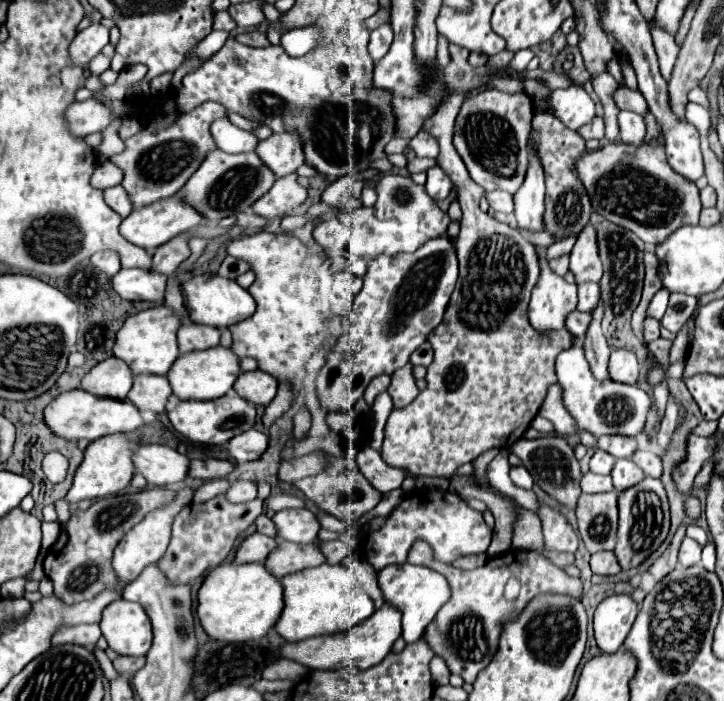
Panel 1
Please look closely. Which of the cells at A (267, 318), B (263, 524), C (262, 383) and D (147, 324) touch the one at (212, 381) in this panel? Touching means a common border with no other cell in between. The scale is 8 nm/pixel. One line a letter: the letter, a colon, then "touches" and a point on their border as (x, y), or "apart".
A: touches (235, 353)
B: apart
C: touches (236, 379)
D: touches (172, 363)

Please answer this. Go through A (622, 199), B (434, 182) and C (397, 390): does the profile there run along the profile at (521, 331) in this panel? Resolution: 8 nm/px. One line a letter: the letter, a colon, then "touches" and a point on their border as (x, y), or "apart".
A: apart
B: touches (446, 175)
C: touches (409, 404)

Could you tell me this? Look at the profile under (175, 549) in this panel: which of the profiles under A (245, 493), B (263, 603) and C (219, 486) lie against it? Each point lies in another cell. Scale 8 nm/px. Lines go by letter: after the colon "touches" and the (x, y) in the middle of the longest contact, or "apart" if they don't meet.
A: touches (238, 503)
B: touches (211, 570)
C: touches (208, 499)

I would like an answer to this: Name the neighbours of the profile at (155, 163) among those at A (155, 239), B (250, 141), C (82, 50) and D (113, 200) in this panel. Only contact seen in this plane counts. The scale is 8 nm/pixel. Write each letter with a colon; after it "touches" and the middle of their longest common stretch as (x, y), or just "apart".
A: touches (155, 202)
B: touches (210, 130)
C: apart
D: touches (127, 195)

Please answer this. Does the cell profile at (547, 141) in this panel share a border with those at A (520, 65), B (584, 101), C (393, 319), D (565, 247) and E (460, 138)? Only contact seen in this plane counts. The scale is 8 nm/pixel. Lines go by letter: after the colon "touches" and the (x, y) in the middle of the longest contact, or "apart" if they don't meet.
A: apart
B: touches (564, 125)
C: apart
D: touches (567, 235)
E: touches (531, 121)

